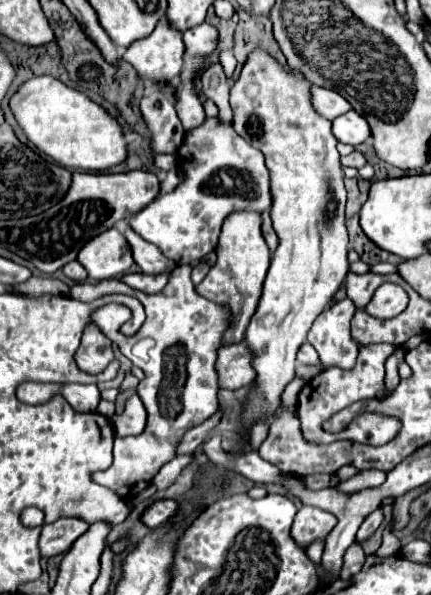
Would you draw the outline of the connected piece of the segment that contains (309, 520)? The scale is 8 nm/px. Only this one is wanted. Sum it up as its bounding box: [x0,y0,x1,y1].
[293,506,335,546]

